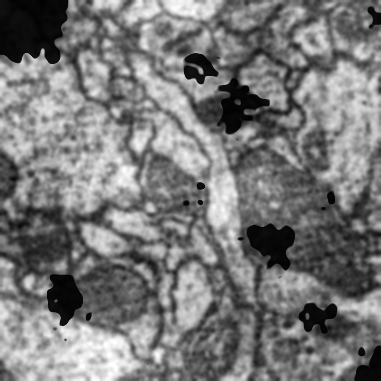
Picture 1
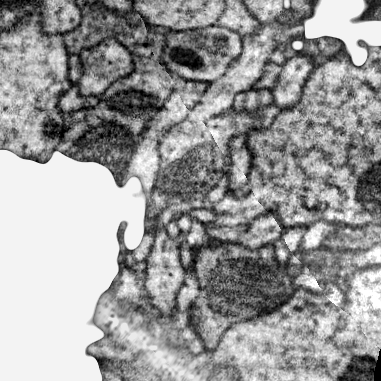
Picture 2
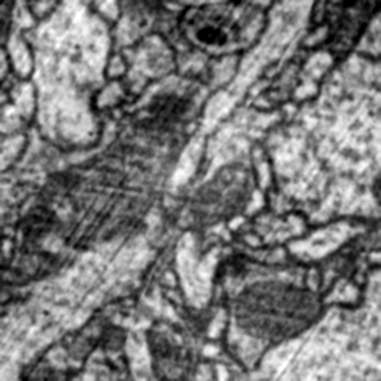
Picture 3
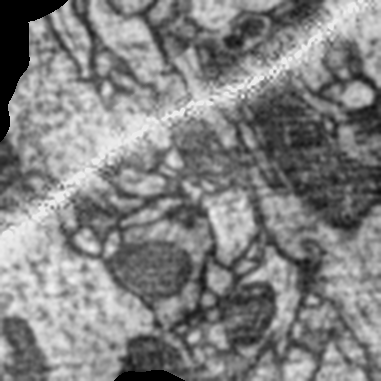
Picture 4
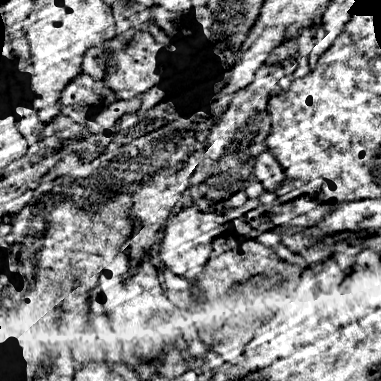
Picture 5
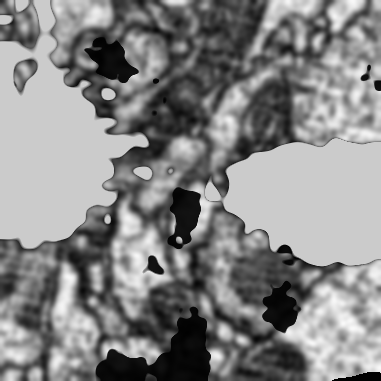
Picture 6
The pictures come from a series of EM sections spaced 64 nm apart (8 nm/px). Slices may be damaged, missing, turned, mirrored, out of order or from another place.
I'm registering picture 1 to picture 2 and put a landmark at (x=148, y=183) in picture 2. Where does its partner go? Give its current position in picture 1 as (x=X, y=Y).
(x=212, y=193)

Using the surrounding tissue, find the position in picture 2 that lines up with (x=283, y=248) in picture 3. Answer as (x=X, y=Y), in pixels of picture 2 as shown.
(x=252, y=226)

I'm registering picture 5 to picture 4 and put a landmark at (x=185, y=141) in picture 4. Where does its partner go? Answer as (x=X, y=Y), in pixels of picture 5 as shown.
(x=239, y=172)

